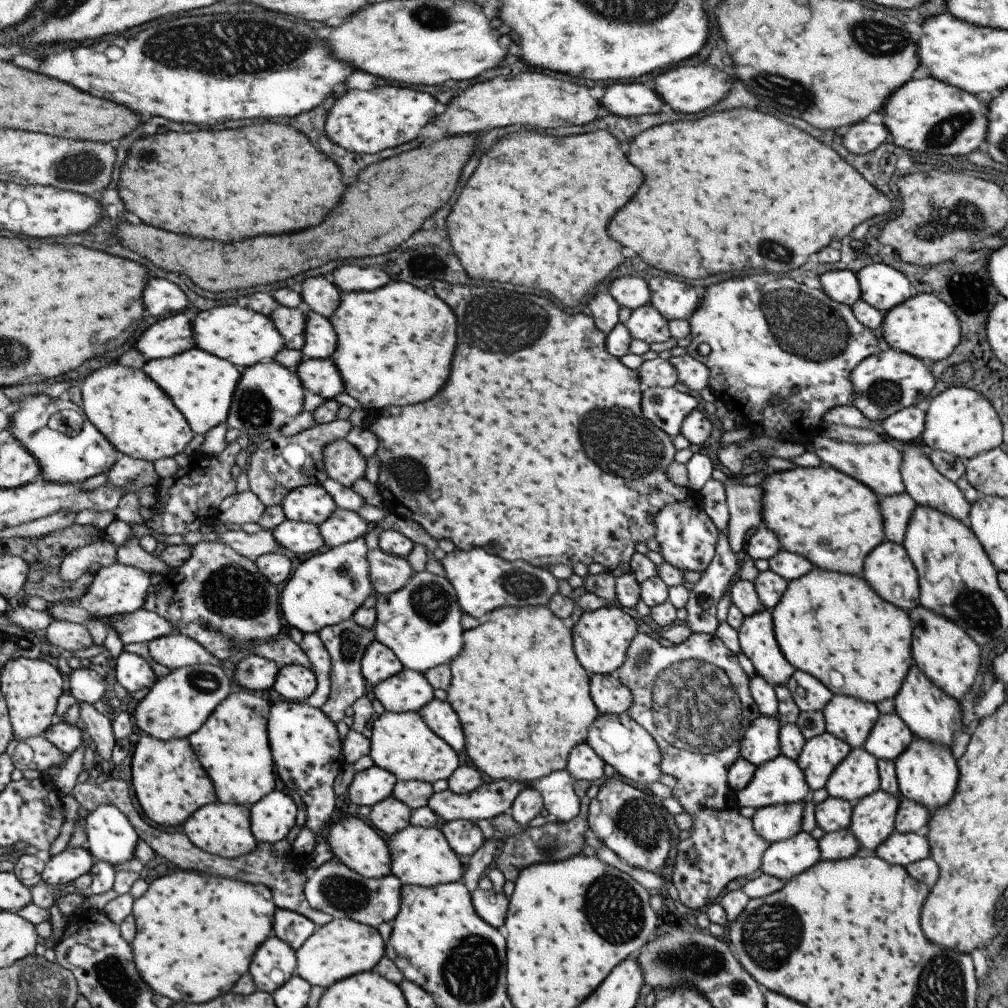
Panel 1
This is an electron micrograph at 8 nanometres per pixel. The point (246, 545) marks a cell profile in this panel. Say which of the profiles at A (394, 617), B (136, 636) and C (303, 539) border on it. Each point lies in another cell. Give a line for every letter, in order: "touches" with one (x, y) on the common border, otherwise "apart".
A: apart
B: apart
C: touches (277, 541)

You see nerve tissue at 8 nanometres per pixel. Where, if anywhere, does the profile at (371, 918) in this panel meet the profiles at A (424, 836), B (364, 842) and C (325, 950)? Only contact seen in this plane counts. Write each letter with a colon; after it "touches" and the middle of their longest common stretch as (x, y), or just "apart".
A: touches (397, 878)
B: touches (361, 873)
C: touches (356, 921)

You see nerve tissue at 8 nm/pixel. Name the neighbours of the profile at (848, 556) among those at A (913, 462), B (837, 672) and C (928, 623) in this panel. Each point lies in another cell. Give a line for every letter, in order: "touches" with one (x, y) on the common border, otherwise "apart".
A: apart
B: touches (837, 571)
C: apart

